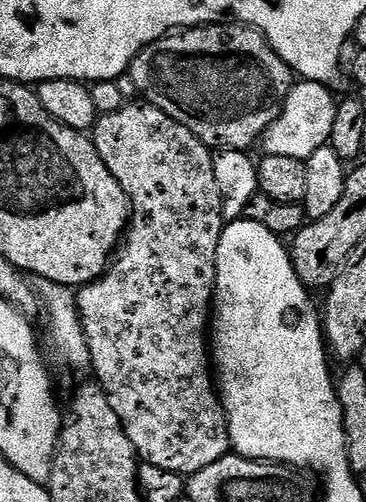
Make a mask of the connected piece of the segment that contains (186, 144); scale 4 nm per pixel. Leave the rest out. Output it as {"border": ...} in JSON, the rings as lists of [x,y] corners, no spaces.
{"border":[[[129,102],[122,109],[109,115],[101,115],[96,120],[96,126],[90,132],[90,138],[96,147],[98,157],[102,159],[109,173],[116,178],[128,198],[130,218],[128,230],[114,255],[114,262],[100,278],[79,288],[76,295],[76,311],[80,315],[80,324],[86,337],[90,368],[100,382],[99,390],[110,401],[110,409],[120,418],[120,426],[124,428],[126,437],[134,445],[137,456],[145,464],[156,466],[160,470],[173,471],[183,477],[197,475],[206,465],[214,465],[214,461],[229,454],[228,424],[217,388],[214,386],[214,371],[210,366],[210,339],[206,332],[210,327],[210,308],[214,303],[214,288],[216,286],[216,254],[218,241],[226,226],[226,220],[220,212],[220,194],[218,181],[214,181],[213,152],[190,129],[178,125],[166,113],[148,103]]]}

